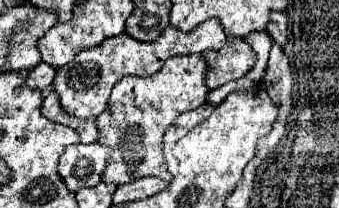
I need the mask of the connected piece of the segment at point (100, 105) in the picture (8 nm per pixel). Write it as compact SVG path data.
M207 19L207 21L199 23L189 33L183 33L181 29L175 29L173 25L169 25L159 35L159 39L155 39L153 43L141 43L141 41L129 37L127 33L121 33L121 35L105 39L97 47L81 51L77 55L77 59L73 59L65 67L57 69L55 79L53 79L53 91L57 93L65 113L69 113L73 117L79 117L79 119L95 119L97 115L101 115L105 111L109 91L113 89L113 85L119 79L123 79L127 75L151 77L163 67L163 63L169 57L193 55L193 53L199 55L199 53L203 53L207 49L217 51L223 45L225 45L225 33L223 33L223 27L221 27L221 23L217 19Z

